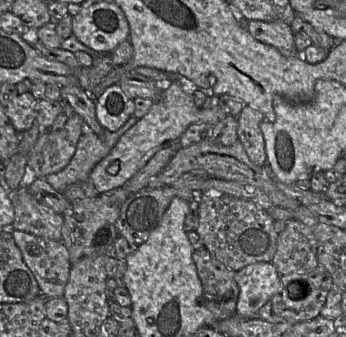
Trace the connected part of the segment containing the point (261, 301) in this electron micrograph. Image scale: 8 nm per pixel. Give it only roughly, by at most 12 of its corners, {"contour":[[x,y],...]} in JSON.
{"contour":[[272,262],[237,271],[236,315],[255,317],[281,287]]}

